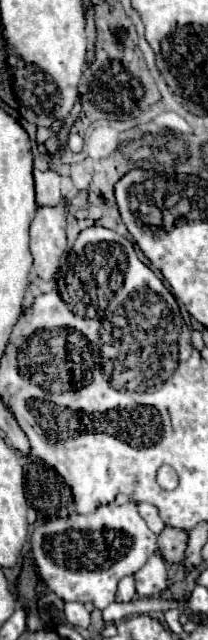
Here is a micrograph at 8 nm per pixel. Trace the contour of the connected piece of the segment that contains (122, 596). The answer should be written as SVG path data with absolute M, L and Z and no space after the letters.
M125 576L119 582L119 590L117 590L117 602L131 602L135 598L135 578L133 576Z

